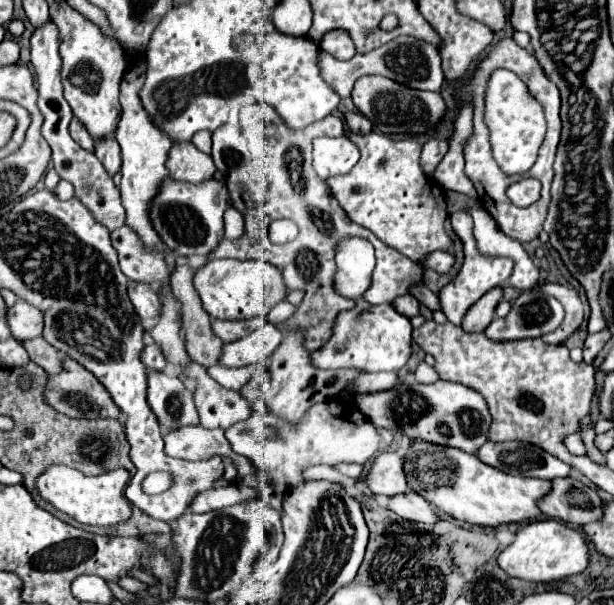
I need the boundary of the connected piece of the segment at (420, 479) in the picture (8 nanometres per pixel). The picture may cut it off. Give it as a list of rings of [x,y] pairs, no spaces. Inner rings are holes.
[[[422,442],[420,456],[408,456],[404,460],[404,474],[410,490],[420,494],[434,508],[456,520],[482,526],[538,518],[542,512],[536,508],[536,500],[550,490],[550,482],[546,480],[510,476],[498,468],[478,462],[474,454],[430,442]]]

